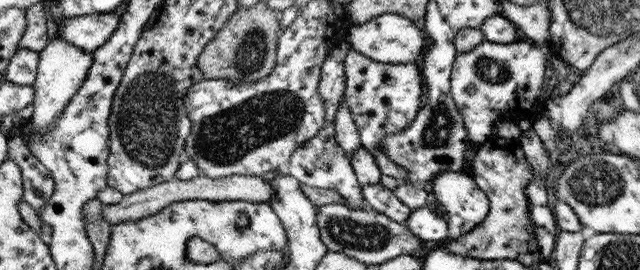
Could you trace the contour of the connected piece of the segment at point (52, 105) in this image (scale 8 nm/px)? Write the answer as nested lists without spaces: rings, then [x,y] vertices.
[[[55,38],[39,52],[37,77],[33,83],[35,98],[34,112],[29,120],[29,129],[50,129],[55,126],[66,104],[74,98],[75,92],[85,81],[88,69],[93,63],[93,56],[81,48],[66,42],[63,38]]]

